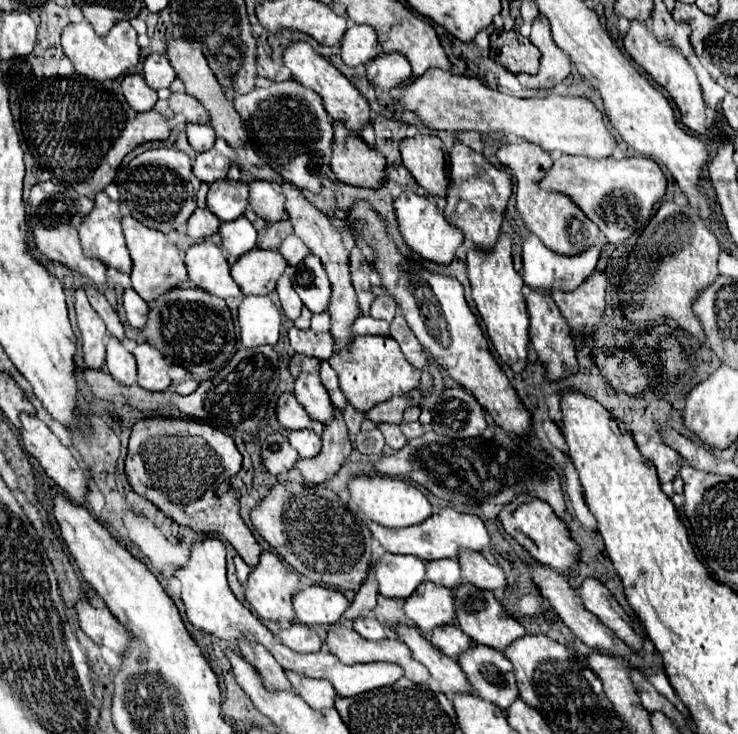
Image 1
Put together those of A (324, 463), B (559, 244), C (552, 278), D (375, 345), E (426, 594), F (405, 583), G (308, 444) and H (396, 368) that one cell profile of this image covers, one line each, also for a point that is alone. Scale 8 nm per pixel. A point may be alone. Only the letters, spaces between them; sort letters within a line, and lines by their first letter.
A
B
C
D H
E
F
G

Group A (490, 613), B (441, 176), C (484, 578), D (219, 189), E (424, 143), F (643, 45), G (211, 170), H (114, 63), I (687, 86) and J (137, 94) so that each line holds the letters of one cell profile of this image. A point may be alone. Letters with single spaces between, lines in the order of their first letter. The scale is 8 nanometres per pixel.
A
B E
C
D
F I
G
H
J

